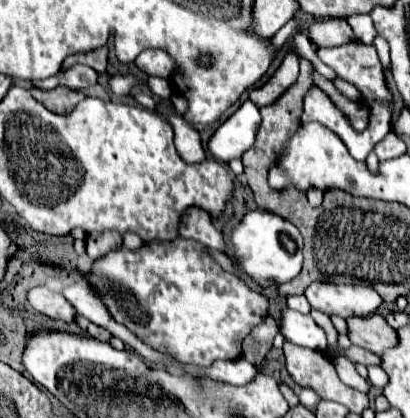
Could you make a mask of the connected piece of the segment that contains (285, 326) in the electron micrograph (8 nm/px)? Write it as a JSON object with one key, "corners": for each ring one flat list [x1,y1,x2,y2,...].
{"corners":[[285,308,281,312,279,332,283,334,287,342,293,342,297,346,305,346,311,350,321,350,321,352,327,348,325,332,313,322,309,314,301,314,301,312]]}

